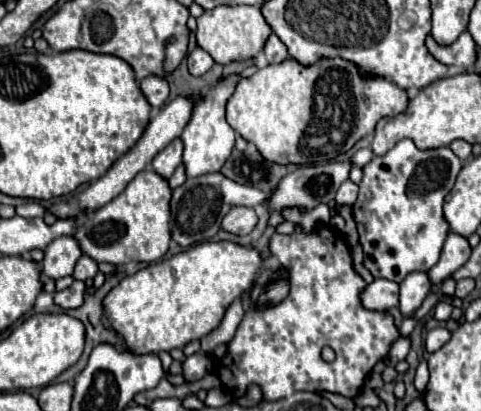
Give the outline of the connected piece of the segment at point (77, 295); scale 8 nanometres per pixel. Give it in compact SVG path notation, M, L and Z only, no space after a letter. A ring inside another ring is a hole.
M74 281L68 289L54 293L54 303L60 305L62 309L76 309L84 301L84 289L86 289L84 281Z

